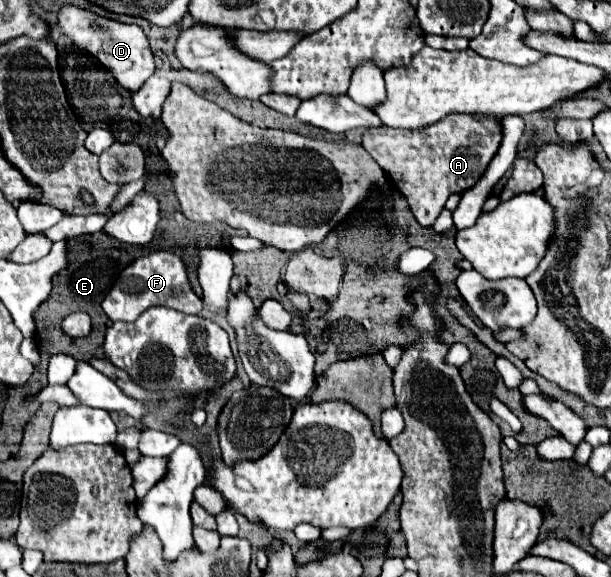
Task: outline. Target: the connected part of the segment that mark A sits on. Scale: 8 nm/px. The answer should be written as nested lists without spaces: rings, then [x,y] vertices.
[[[453,114],[429,128],[395,130],[367,128],[363,148],[373,156],[381,170],[397,184],[397,190],[411,204],[411,212],[421,226],[431,226],[451,194],[471,188],[493,158],[493,118]]]

